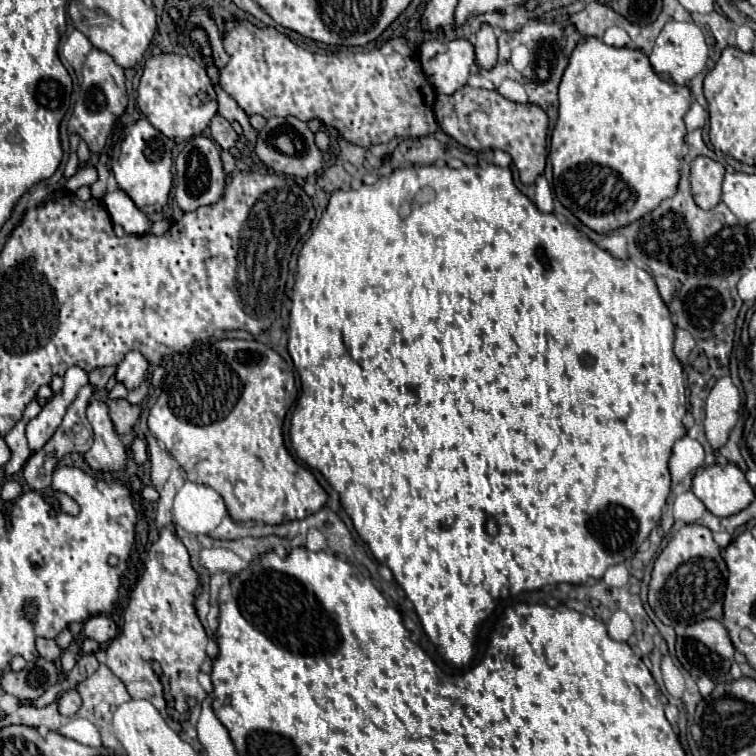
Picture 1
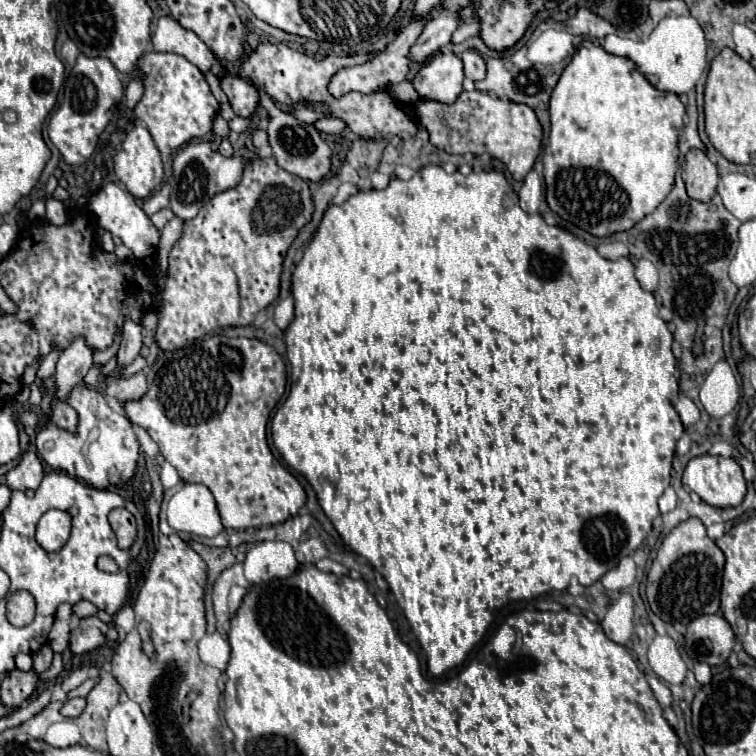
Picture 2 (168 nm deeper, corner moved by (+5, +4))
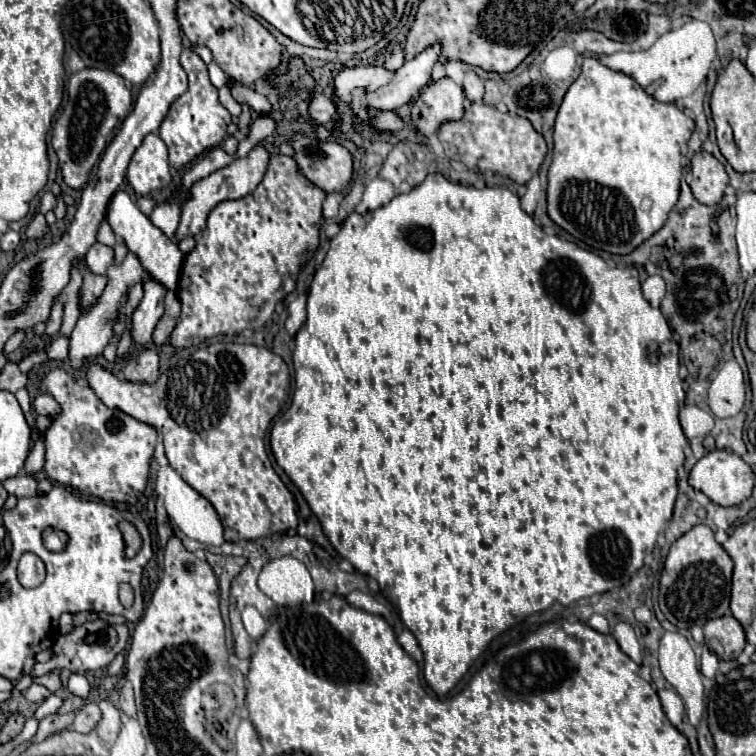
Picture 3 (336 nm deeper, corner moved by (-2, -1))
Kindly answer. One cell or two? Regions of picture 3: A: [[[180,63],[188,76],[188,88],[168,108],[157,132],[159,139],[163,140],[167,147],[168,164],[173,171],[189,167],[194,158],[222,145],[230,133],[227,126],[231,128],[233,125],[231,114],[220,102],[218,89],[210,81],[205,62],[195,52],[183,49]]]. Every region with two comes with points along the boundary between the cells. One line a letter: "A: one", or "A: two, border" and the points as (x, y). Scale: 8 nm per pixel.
A: one

